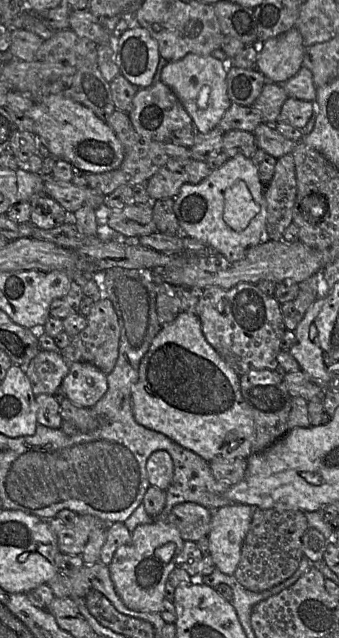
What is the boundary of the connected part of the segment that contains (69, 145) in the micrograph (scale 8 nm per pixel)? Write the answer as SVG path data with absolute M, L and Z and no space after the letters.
M49 95L35 100L30 116L34 121L35 135L46 146L49 154L70 163L78 172L93 174L110 172L119 168L124 160L124 148L112 128L104 119L78 102L62 95Z

